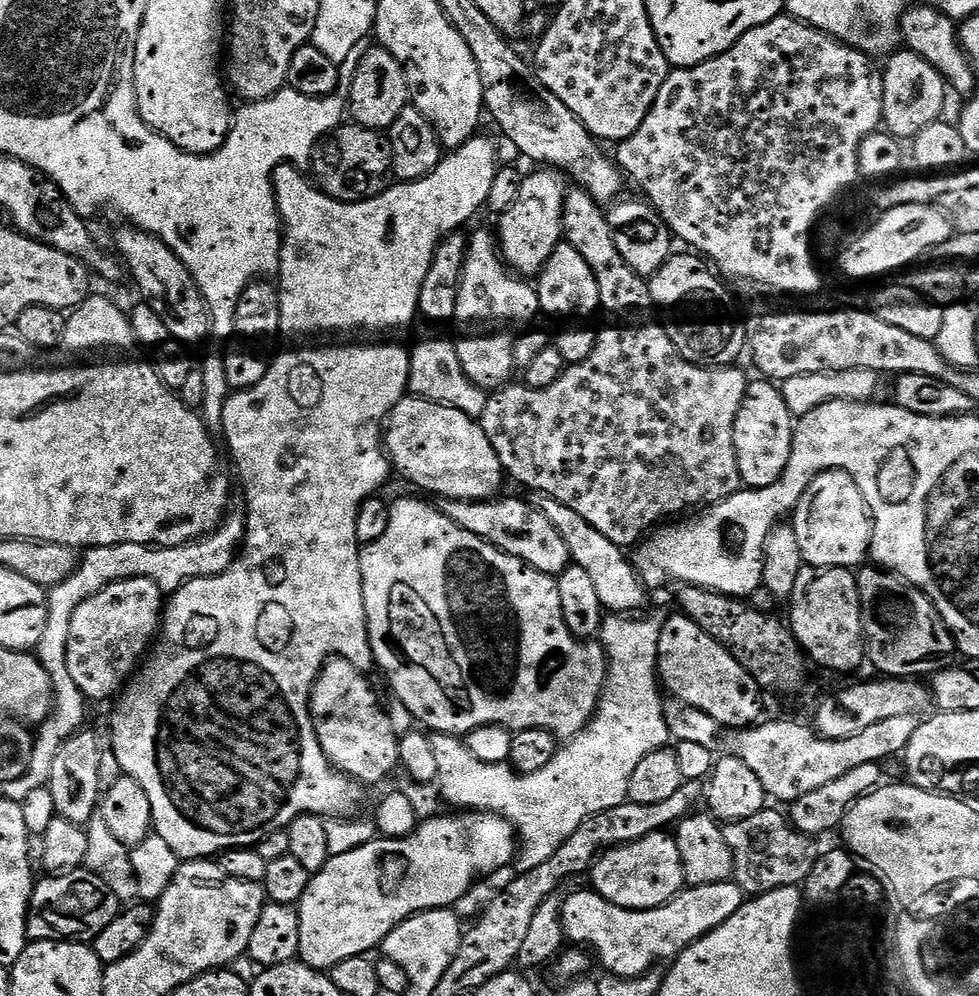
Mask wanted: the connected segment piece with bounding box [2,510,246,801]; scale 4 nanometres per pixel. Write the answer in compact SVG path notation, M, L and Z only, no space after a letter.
M229 511L221 520L219 527L211 529L199 540L191 544L179 544L173 548L161 548L146 544L115 544L101 548L89 548L79 557L75 570L62 582L47 589L48 617L46 630L42 630L42 638L34 649L34 655L48 676L48 683L52 686L52 711L39 725L38 735L32 746L32 757L28 763L28 771L17 780L3 781L2 792L5 800L19 800L26 798L33 790L45 787L50 778L50 770L54 766L54 758L58 755L58 746L66 742L66 738L81 731L84 724L84 704L86 697L78 686L74 686L74 678L70 678L70 666L66 666L66 642L68 641L68 623L74 616L74 610L86 598L90 598L108 584L130 578L150 578L160 587L161 592L171 594L177 592L187 580L197 580L207 576L222 574L232 561L236 559L243 543L246 516L243 511Z

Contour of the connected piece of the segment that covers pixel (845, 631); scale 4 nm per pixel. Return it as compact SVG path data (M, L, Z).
M804 567L798 574L798 582L794 582L794 590L790 597L791 604L792 609L789 610L787 619L790 621L792 634L811 663L813 660L814 663L821 664L832 672L852 672L855 668L865 667L864 631L855 571L846 568Z

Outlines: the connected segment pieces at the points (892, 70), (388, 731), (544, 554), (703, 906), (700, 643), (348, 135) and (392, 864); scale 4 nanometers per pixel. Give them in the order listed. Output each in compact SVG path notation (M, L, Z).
M896 50L887 57L888 65L882 68L884 93L882 94L883 127L901 142L911 141L918 130L926 130L944 113L946 85L942 74L926 58L907 50Z
M333 658L324 665L324 668L318 674L318 678L314 682L312 687L312 696L308 700L308 713L312 716L312 725L314 730L318 734L318 742L322 746L322 750L326 754L328 761L333 764L337 772L344 772L347 776L351 776L354 780L359 780L361 785L369 786L368 784L380 784L392 771L397 771L400 768L400 736L396 728L392 725L390 717L384 713L384 708L380 705L380 700L376 697L376 692L372 689L372 684L367 680L365 673L361 669L352 665L349 660L342 660L339 658Z
M441 499L438 507L446 514L446 518L450 518L450 522L462 526L462 530L470 530L470 534L474 534L485 540L487 544L493 544L498 550L526 562L534 570L545 572L548 576L559 577L560 573L568 567L570 557L562 534L558 534L558 530L554 530L550 518L546 518L546 514L542 514L539 508L528 503L527 499L500 499Z
M734 882L697 888L685 887L684 891L679 892L670 902L650 910L630 910L614 906L606 902L606 898L602 898L595 890L587 891L572 892L568 897L563 897L560 916L565 937L573 945L587 950L595 959L597 956L601 966L605 968L605 973L627 978L641 976L656 965L675 960L682 950L686 950L698 938L710 934L710 930L722 926L726 918L730 918L746 903L744 891Z
M675 615L665 619L656 643L656 671L659 683L664 683L663 691L668 691L671 699L710 714L725 729L755 725L761 719L759 682L737 662L729 648L703 632L689 616Z
M344 122L316 145L310 161L311 168L315 183L327 196L348 204L369 200L385 192L393 179L392 145L383 131L363 128L355 122Z
M465 811L460 816L432 816L429 820L421 819L416 828L409 836L398 836L395 838L377 838L369 844L358 846L346 854L329 856L326 866L321 872L313 875L312 881L306 886L306 894L300 899L298 911L300 914L300 925L302 926L302 938L300 939L299 959L308 964L311 968L331 970L338 962L346 958L354 958L371 953L371 948L379 949L385 938L392 933L404 920L417 916L419 912L428 912L432 908L452 908L472 888L476 875L488 876L495 868L504 868L513 863L517 858L518 839L516 829L508 819L496 815L493 812Z

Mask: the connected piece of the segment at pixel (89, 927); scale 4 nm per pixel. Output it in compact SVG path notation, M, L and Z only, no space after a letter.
M87 870L62 874L61 876L45 875L44 880L37 879L32 889L30 906L28 907L28 938L37 940L71 940L73 942L91 942L96 939L110 922L122 910L122 902L108 890L102 877Z

